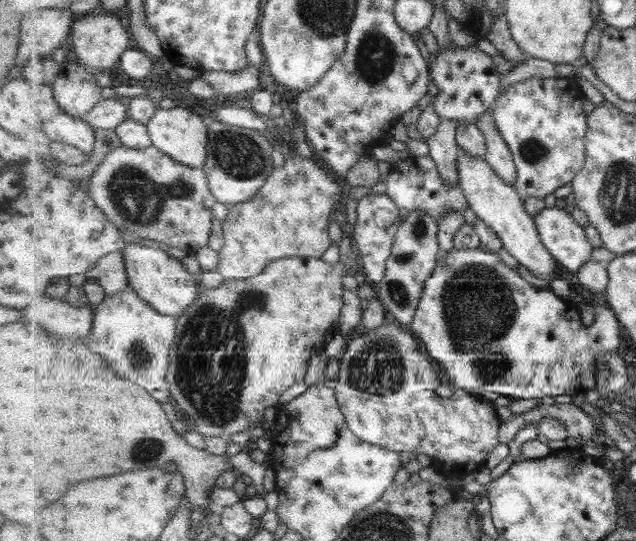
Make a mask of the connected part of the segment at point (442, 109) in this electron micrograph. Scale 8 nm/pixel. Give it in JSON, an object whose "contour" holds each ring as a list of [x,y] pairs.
{"contour":[[[476,44],[454,46],[450,51],[441,51],[429,63],[431,81],[439,90],[433,99],[433,109],[440,120],[455,119],[461,123],[476,124],[498,101],[501,94],[501,73],[492,56],[480,51]]]}

